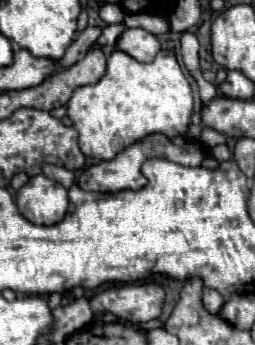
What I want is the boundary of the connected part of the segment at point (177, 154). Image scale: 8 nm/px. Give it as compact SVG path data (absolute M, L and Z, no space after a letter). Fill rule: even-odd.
M155 133L155 135L149 135L137 143L133 143L131 147L127 147L125 151L121 151L115 159L111 161L101 161L97 165L91 165L89 169L85 169L79 177L79 187L83 187L83 191L101 191L101 193L111 193L111 191L123 191L123 189L133 189L137 191L139 187L145 187L145 177L141 175L141 165L147 161L147 159L153 159L153 157L159 157L159 159L167 159L167 161L173 161L173 163L179 163L183 167L199 167L203 157L205 157L205 151L203 147L197 143L187 143L183 147L175 147L165 135L161 133Z

